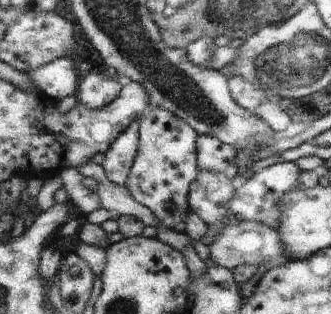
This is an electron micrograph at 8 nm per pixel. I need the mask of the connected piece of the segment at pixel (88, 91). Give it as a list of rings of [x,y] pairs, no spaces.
[[[88,72],[79,80],[76,99],[89,109],[101,109],[120,96],[124,83],[125,81],[116,75],[108,77],[100,72]]]

